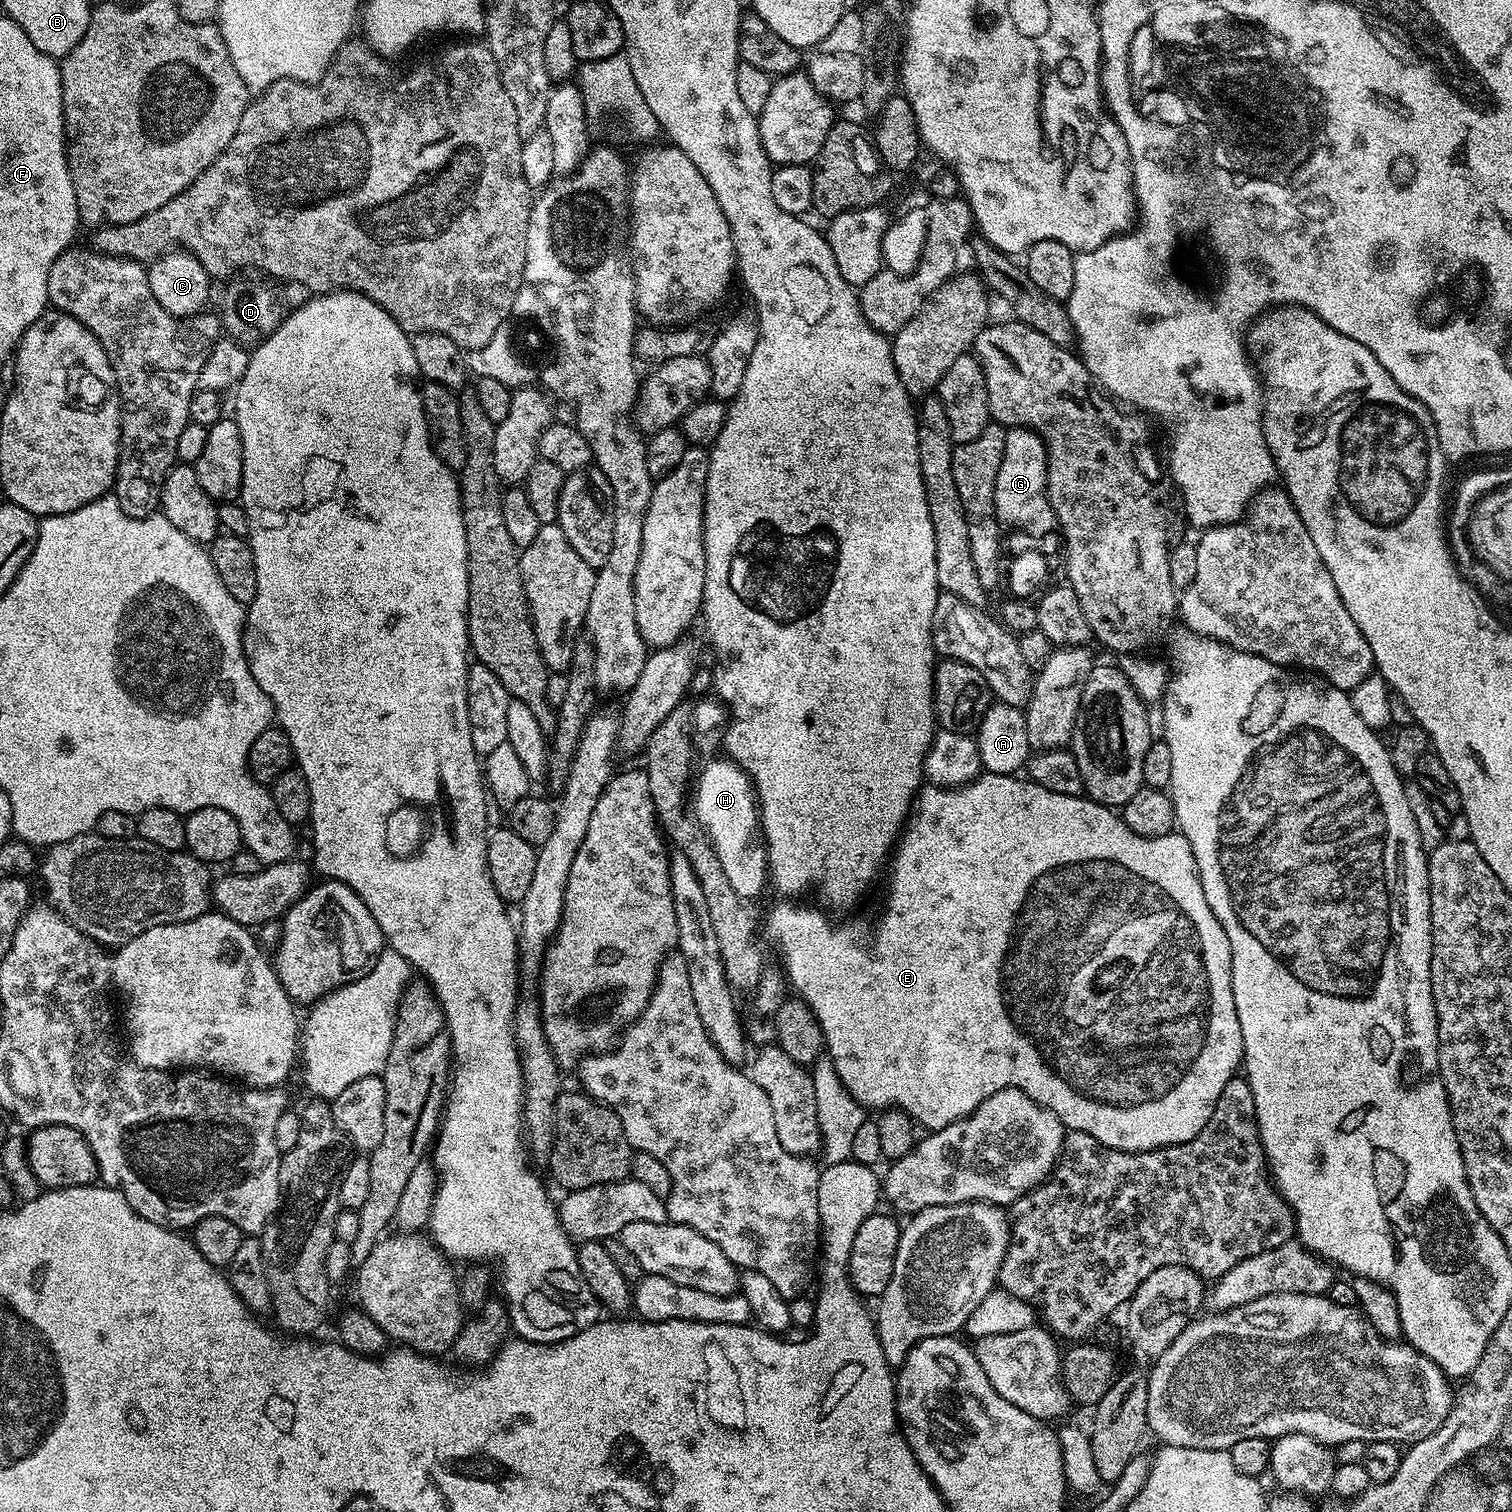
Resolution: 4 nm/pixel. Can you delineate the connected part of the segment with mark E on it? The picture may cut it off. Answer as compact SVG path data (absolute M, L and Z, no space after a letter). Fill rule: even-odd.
M985 771L969 784L962 784L958 788L942 788L939 784L928 784L917 791L913 801L912 810L906 821L906 827L901 831L890 856L890 868L892 873L888 876L888 901L884 904L884 913L876 924L876 933L869 944L860 944L860 928L856 924L832 925L824 912L816 908L807 908L804 904L792 904L791 899L781 899L781 904L776 904L767 910L766 919L762 924L762 932L772 939L780 960L784 963L783 975L797 997L807 1004L808 1009L814 1014L814 1018L820 1027L820 1033L824 1036L824 1052L827 1059L831 1060L842 1086L846 1086L849 1094L855 1098L865 1110L880 1108L879 1110L895 1110L905 1112L908 1119L920 1124L928 1132L937 1132L940 1128L952 1124L955 1120L961 1120L963 1116L971 1114L986 1098L998 1094L1003 1088L1017 1088L1025 1092L1034 1102L1042 1105L1046 1110L1053 1112L1062 1121L1065 1129L1090 1134L1102 1146L1122 1150L1123 1152L1145 1152L1155 1148L1165 1148L1171 1144L1185 1144L1190 1142L1210 1122L1210 1114L1214 1114L1214 1106L1218 1102L1218 1094L1226 1087L1233 1076L1237 1075L1244 1059L1244 1047L1242 1046L1242 1026L1238 1026L1238 1010L1234 1006L1234 990L1232 989L1232 955L1230 954L1230 942L1226 938L1226 930L1214 918L1214 910L1210 910L1210 902L1206 902L1206 894L1202 890L1202 878L1198 874L1198 862L1194 862L1194 850L1190 850L1190 842L1179 830L1167 832L1158 838L1142 838L1134 834L1126 826L1126 822L1113 809L1097 804L1096 801L1085 798L1083 795L1067 796L1066 794L1054 794L1046 790L1046 786L1033 784L1027 778L1019 775L1004 775Z

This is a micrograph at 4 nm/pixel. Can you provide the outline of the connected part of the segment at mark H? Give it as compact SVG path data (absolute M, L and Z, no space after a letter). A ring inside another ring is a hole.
M712 760L694 776L690 812L708 836L727 881L742 898L762 897L769 883L768 850L760 826L760 810L752 781L733 760Z

